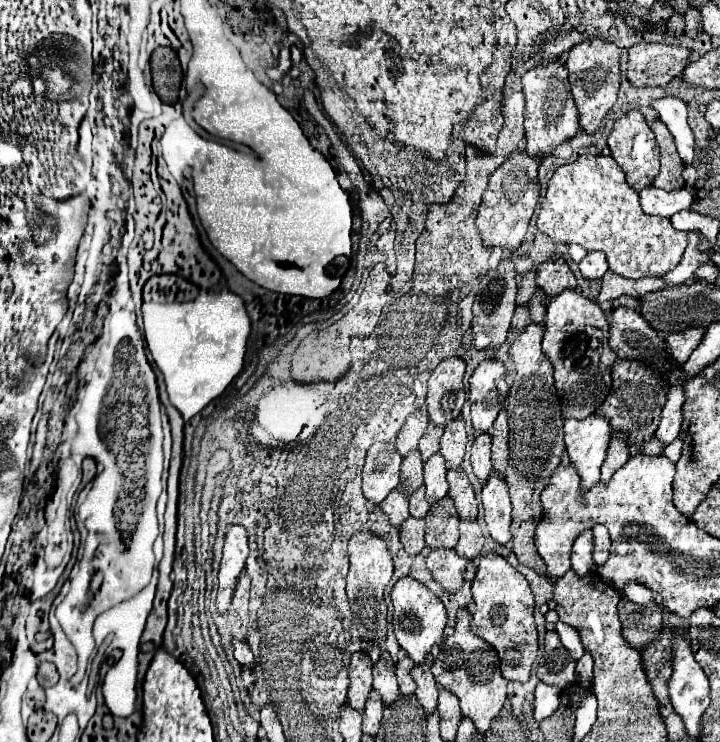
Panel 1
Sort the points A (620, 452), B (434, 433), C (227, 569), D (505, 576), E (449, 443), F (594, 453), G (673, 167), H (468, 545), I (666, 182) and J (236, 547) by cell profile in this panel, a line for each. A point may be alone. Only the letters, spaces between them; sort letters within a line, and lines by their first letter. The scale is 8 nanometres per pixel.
A
B
C J
D
E
F
G I
H

